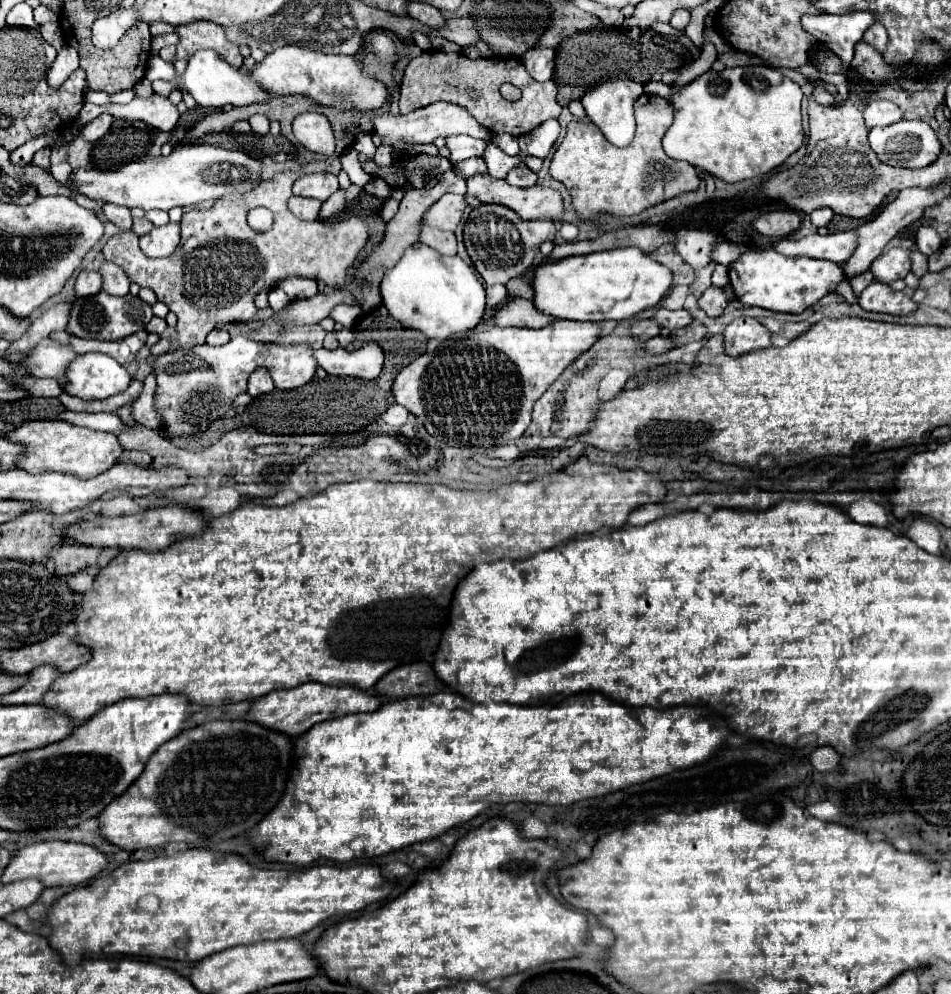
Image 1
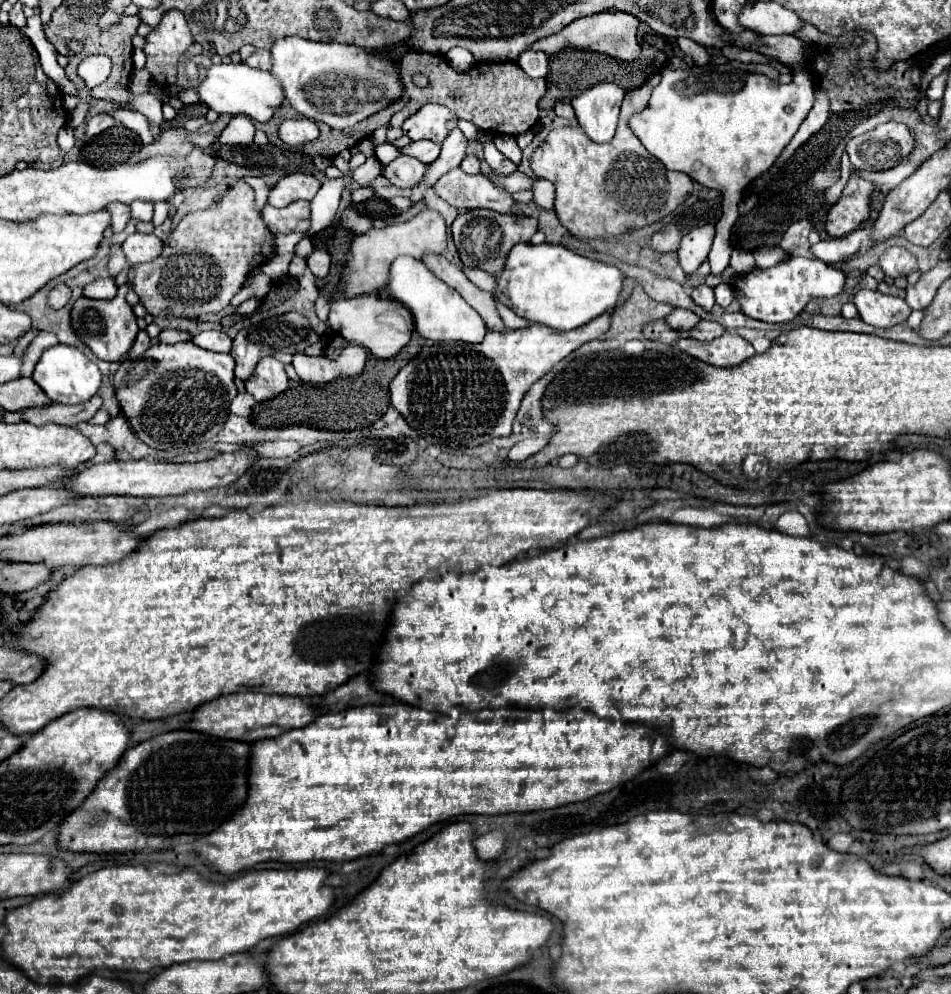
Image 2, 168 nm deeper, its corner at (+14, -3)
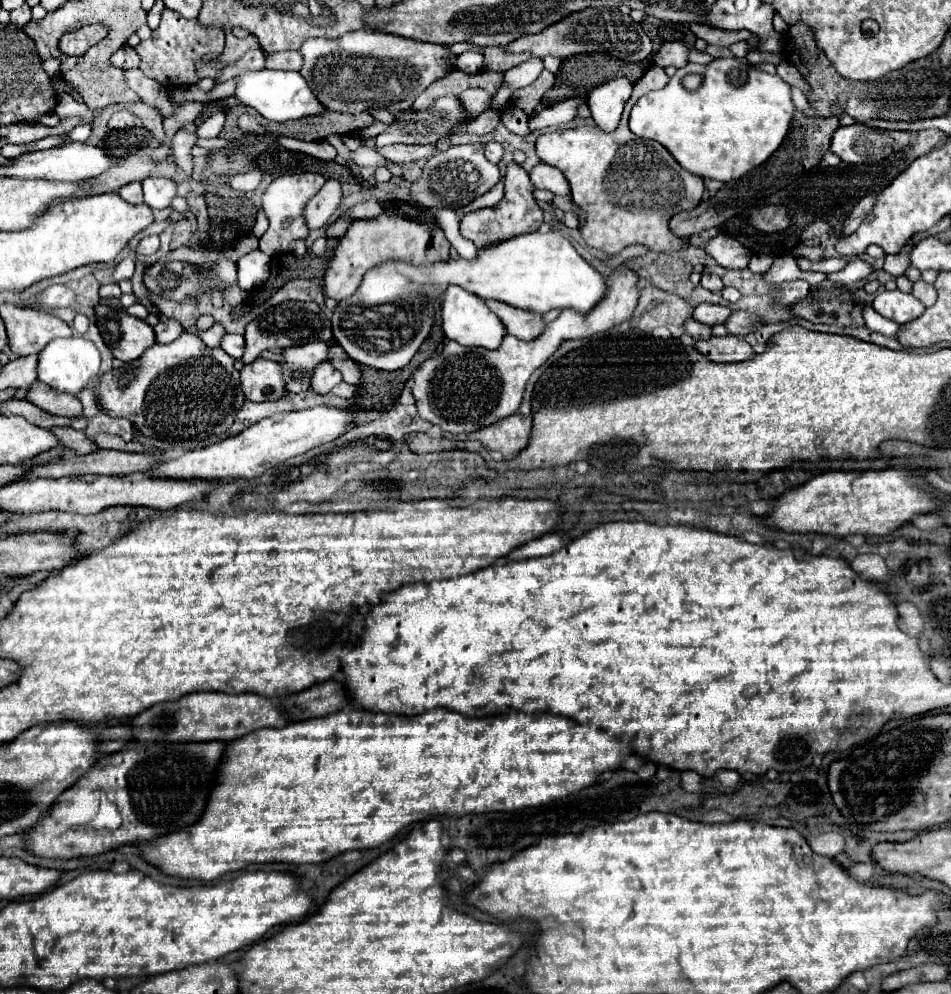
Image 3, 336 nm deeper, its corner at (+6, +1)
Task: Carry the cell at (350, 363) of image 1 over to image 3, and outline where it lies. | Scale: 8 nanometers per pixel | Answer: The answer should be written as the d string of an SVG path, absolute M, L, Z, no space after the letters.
M330 362L316 366L316 372L312 376L312 390L314 392L328 394L336 384L340 384L340 372Z

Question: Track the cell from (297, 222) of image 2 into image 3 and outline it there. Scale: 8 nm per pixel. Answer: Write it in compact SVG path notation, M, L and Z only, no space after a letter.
M328 180L324 184L324 188L308 202L306 210L304 210L304 218L310 230L322 228L328 218L334 214L334 210L340 206L342 200L342 188L338 180Z

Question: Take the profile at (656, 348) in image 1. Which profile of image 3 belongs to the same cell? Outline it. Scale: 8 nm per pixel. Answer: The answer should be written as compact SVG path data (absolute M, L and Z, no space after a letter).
M714 336L712 340L698 340L696 350L704 354L710 362L728 364L728 362L744 362L754 356L752 346L740 336Z

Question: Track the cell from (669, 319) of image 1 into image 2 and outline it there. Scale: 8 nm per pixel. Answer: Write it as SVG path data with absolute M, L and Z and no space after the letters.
M680 308L672 310L664 320L674 330L690 330L692 326L696 326L700 322L700 318L694 312L686 312L686 310L680 310Z

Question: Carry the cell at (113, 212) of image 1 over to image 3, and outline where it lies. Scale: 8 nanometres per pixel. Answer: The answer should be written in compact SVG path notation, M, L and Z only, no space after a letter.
M134 180L134 182L126 184L126 186L122 186L122 188L118 190L118 194L120 194L126 202L130 202L130 204L140 204L140 202L142 202L142 184L140 184L138 180Z

